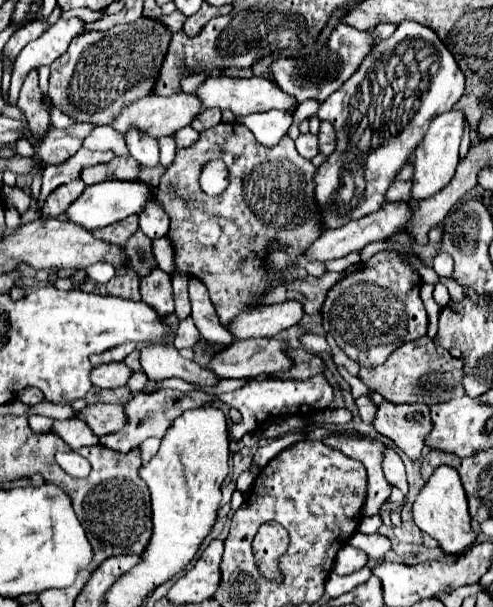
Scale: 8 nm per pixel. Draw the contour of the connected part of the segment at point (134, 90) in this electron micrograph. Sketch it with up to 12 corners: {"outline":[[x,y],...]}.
{"outline":[[146,16],[50,64],[66,116],[110,124],[154,94],[172,32]]}

